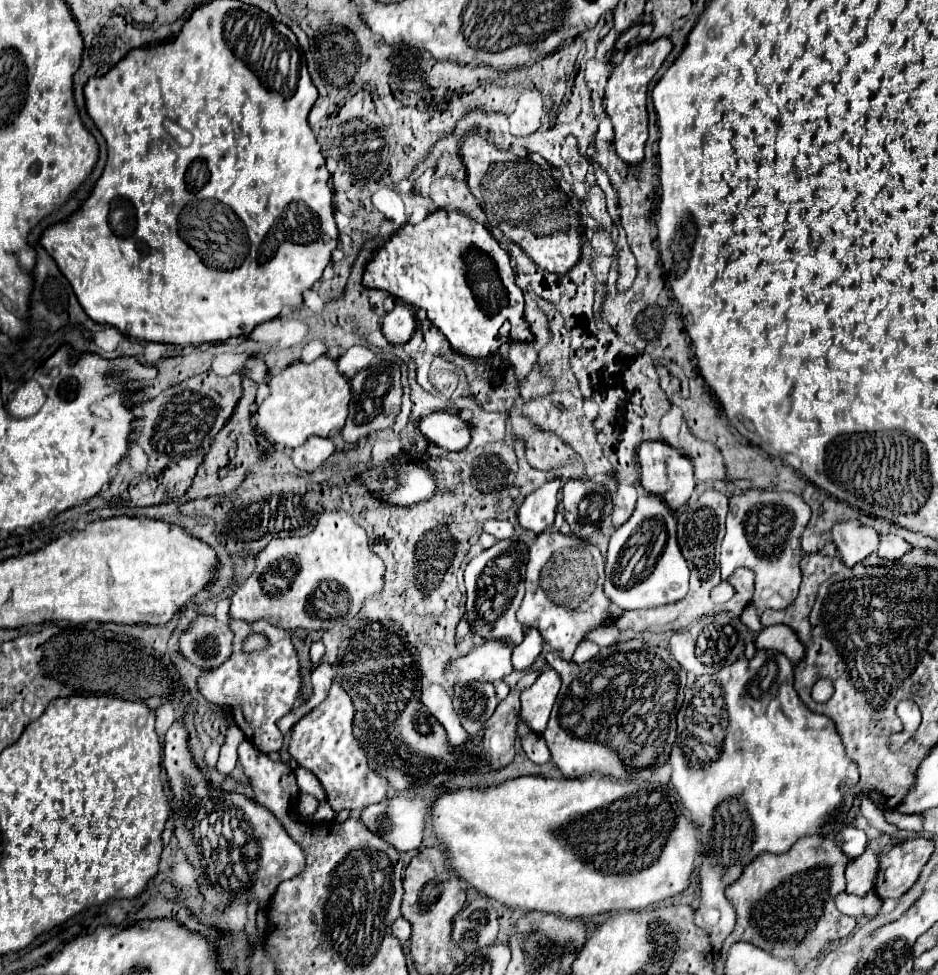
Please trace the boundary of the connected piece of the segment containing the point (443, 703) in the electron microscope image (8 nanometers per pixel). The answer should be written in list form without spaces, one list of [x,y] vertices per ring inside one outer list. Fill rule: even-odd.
[[[430,686],[422,692],[422,698],[424,706],[430,710],[430,713],[446,728],[446,734],[448,734],[448,740],[454,748],[458,746],[464,746],[468,742],[468,734],[466,730],[462,728],[462,722],[458,718],[458,712],[454,710],[452,706],[452,698],[448,696],[448,692],[442,688],[442,686]]]

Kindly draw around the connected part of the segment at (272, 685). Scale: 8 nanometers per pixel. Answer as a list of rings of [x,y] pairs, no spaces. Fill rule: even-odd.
[[[230,620],[230,630],[234,634],[230,658],[222,666],[198,676],[198,692],[204,696],[204,700],[212,704],[230,706],[230,714],[236,726],[246,734],[246,738],[254,746],[258,746],[262,754],[270,754],[274,750],[280,750],[284,744],[284,734],[278,728],[278,720],[294,708],[294,702],[302,694],[300,660],[292,644],[290,632],[280,626],[272,626],[264,620],[252,624],[244,620]],[[252,632],[264,634],[270,642],[268,648],[260,654],[242,652],[242,640]]]

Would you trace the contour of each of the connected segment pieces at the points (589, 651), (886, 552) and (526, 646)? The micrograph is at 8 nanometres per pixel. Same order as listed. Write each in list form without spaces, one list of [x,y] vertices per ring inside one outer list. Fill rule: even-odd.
[[[582,642],[582,646],[578,646],[578,650],[574,652],[574,658],[572,658],[572,660],[574,660],[576,664],[584,664],[584,662],[592,660],[598,652],[600,652],[598,644],[594,644],[594,642]]]
[[[882,536],[880,538],[880,550],[878,550],[878,556],[880,558],[886,558],[886,560],[900,560],[906,550],[910,550],[910,544],[906,540],[902,540],[900,536]]]
[[[528,628],[526,638],[518,646],[514,646],[514,652],[512,652],[514,670],[528,670],[536,660],[536,656],[542,652],[542,644],[544,644],[542,634],[538,630]]]

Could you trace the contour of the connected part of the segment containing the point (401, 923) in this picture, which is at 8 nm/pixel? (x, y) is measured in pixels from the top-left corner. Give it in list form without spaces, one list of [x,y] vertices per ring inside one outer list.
[[[398,918],[394,924],[394,934],[400,938],[400,942],[404,944],[410,938],[410,924],[404,918]]]

